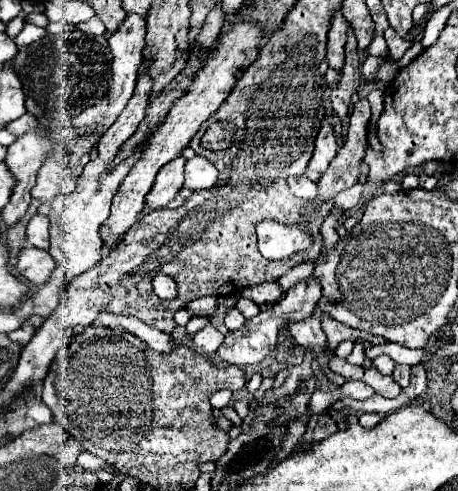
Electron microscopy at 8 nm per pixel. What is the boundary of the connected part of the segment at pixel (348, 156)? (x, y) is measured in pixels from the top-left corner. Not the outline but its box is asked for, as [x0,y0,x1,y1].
[314,101,370,201]

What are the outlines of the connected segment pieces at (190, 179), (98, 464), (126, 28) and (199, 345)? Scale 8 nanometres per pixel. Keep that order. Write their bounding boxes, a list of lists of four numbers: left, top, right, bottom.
[[184,155,218,191],[78,453,112,473],[72,15,146,135],[192,323,224,355]]

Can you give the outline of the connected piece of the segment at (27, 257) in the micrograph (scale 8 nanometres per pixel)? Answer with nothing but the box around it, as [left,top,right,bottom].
[16,247,56,285]

